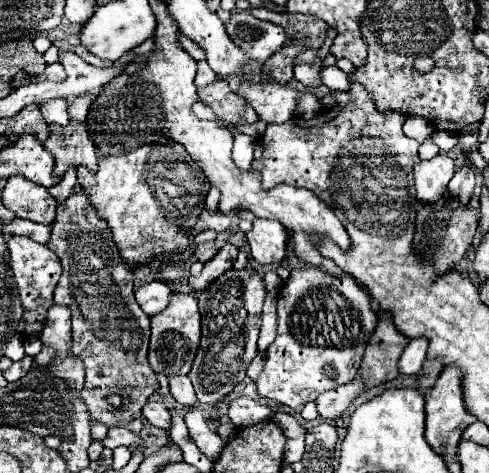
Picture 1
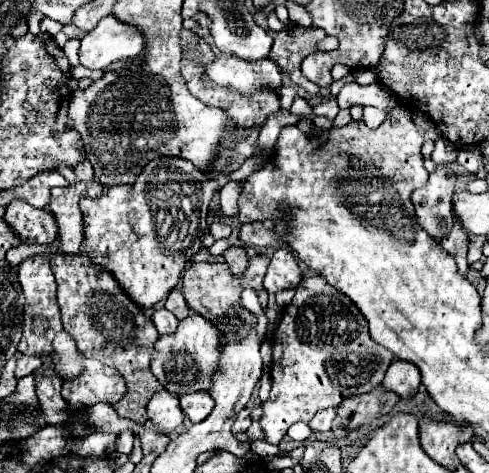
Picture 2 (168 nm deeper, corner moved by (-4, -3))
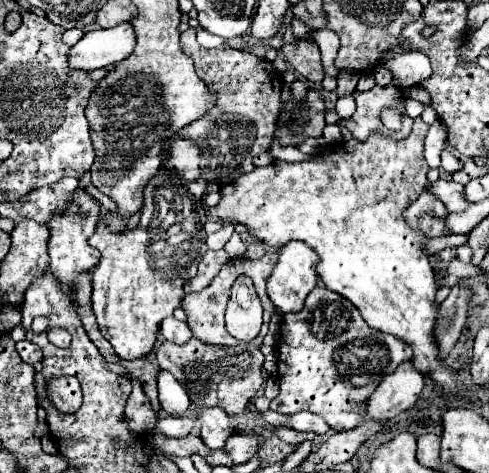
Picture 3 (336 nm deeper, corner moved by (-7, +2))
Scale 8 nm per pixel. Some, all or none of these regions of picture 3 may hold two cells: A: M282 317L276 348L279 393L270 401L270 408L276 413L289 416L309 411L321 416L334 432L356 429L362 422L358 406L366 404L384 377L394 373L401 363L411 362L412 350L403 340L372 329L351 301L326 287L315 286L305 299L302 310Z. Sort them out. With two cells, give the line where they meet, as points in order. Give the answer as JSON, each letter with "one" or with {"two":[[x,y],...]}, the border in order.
{"A":"one"}

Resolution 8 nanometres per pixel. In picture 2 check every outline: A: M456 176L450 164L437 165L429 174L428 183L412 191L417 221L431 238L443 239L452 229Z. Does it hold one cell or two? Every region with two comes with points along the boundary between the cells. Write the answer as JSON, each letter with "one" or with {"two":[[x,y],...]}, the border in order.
{"A":"one"}

